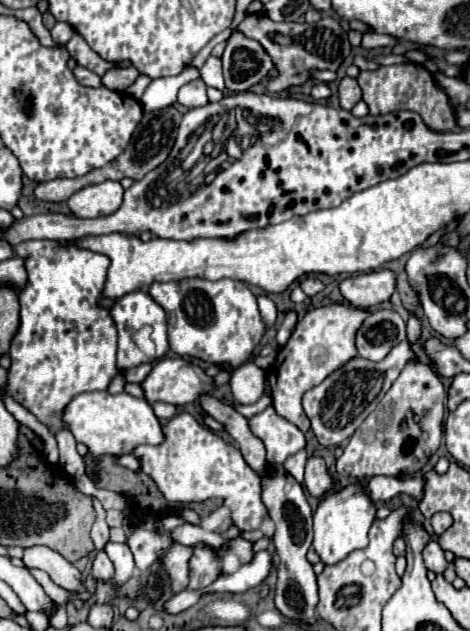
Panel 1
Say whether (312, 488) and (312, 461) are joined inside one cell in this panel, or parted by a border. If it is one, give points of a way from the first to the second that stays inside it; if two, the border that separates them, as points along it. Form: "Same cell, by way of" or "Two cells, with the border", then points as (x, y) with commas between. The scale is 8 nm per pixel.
Same cell, by way of (310, 478)

